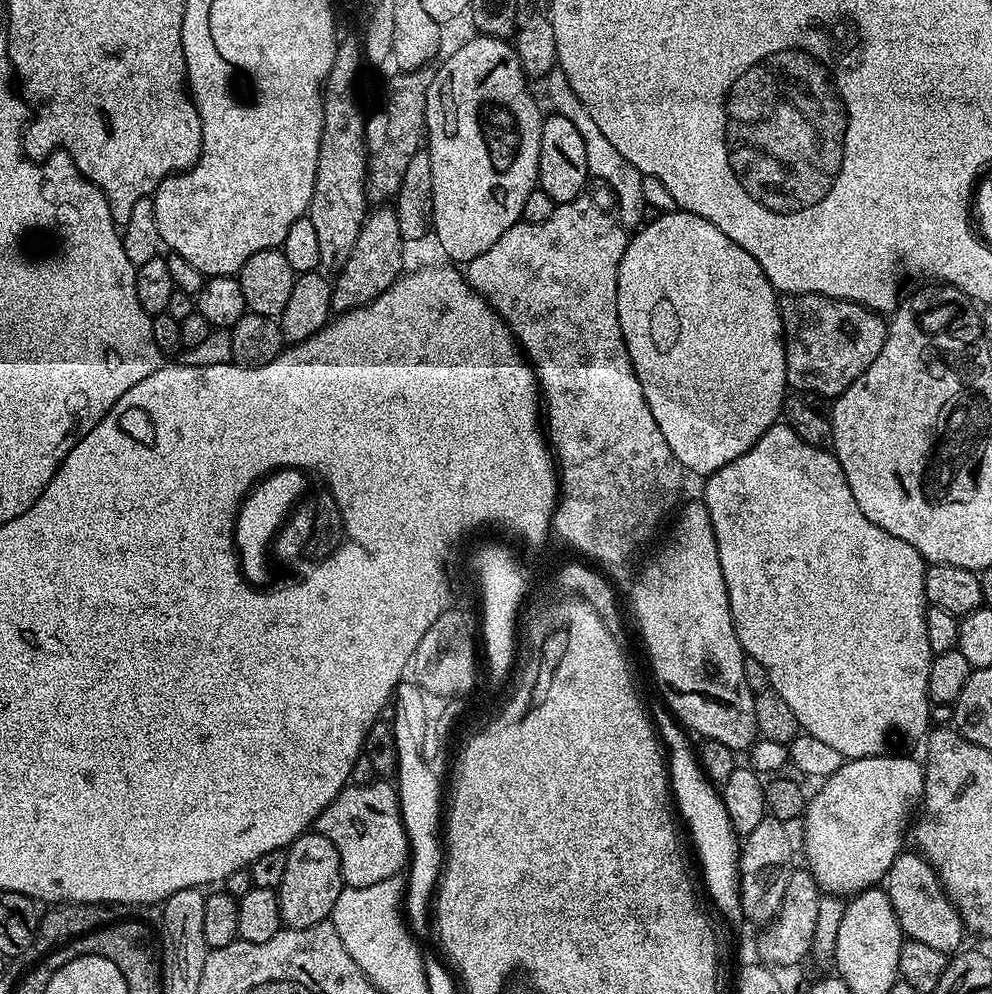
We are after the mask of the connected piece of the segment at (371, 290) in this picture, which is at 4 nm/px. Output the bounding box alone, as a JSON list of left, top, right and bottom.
[332,206,404,313]

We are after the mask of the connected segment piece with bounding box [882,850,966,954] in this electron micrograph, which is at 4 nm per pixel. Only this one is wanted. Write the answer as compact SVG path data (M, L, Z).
M901 851L884 876L882 887L894 908L898 918L898 926L904 931L905 937L914 942L922 942L945 954L952 954L961 947L966 937L966 929L960 913L957 912L948 893L940 884L940 877L935 868L915 851Z

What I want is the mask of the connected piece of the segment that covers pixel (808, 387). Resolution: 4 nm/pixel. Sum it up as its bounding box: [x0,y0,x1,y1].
[780,294,888,398]

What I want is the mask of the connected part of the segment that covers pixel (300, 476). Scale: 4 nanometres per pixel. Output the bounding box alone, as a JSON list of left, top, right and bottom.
[238,468,306,580]

